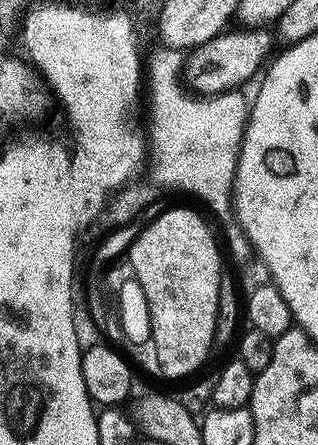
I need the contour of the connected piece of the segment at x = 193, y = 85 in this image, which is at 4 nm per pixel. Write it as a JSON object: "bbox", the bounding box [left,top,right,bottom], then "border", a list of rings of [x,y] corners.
{"bbox":[183,28,270,95],"border":[[[265,28],[236,29],[219,33],[211,40],[207,40],[207,44],[194,46],[184,55],[183,82],[194,95],[226,94],[229,90],[244,87],[244,82],[248,78],[256,79],[259,71],[266,65],[265,56],[269,52],[270,31]]]}

